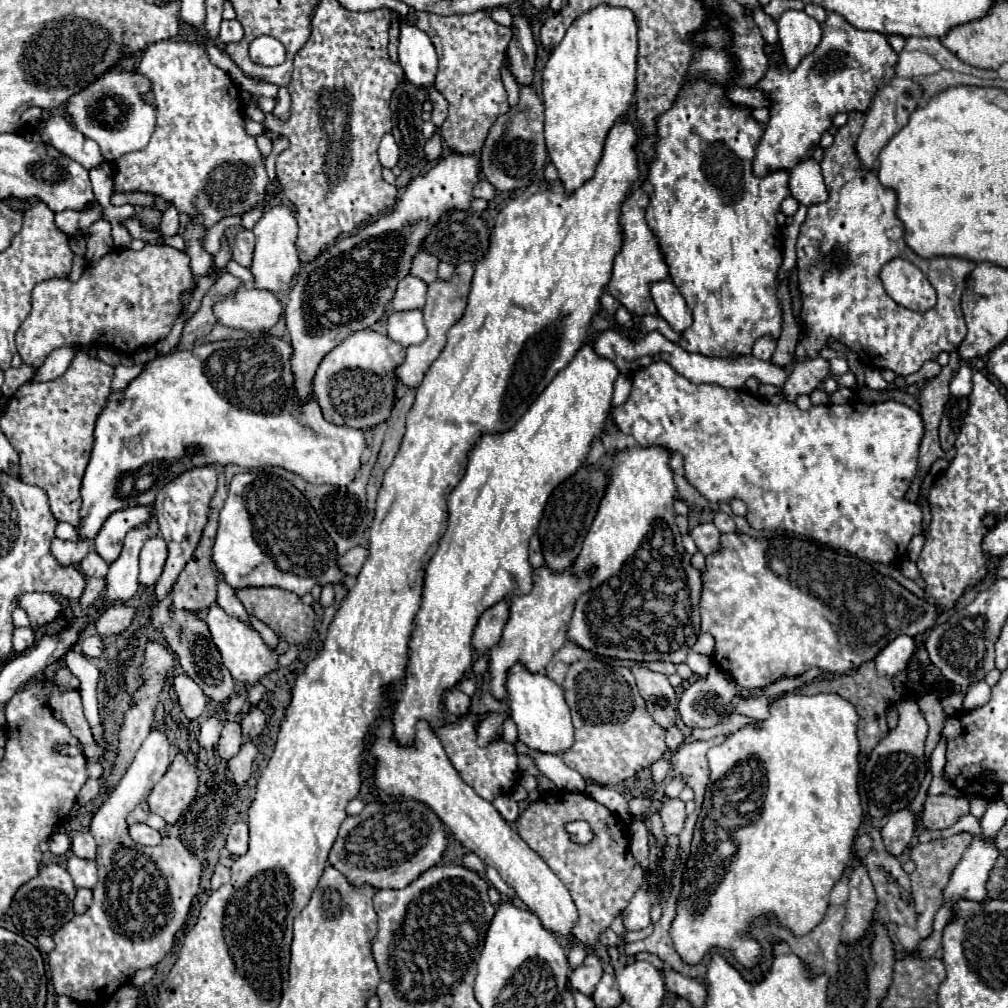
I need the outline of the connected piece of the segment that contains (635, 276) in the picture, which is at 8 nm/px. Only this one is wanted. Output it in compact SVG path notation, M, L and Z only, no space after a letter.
M642 188L634 190L634 192L624 200L624 204L622 204L622 212L620 212L622 248L620 248L620 252L618 252L616 258L614 258L612 278L610 278L608 286L606 286L606 290L608 290L608 292L610 292L610 294L612 294L622 306L626 306L626 310L628 310L630 314L636 314L636 316L644 316L646 312L648 312L648 314L656 314L656 306L654 306L654 302L652 302L652 298L650 298L650 282L666 280L666 278L668 278L668 266L664 264L662 254L660 254L660 250L658 250L658 242L656 242L656 238L654 238L654 234L652 234L652 230L648 228L646 218L644 218L646 206L648 206L648 196L646 196L646 192L644 192Z

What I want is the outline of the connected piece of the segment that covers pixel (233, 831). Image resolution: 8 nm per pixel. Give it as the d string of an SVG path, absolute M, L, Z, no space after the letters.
M236 822L230 828L230 834L226 838L226 848L236 856L242 856L248 850L248 824L246 822Z

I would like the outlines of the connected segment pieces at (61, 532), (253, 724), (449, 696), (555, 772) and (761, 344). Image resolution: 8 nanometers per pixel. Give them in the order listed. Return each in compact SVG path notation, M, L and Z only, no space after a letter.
M58 522L58 526L56 526L56 538L68 540L68 542L78 542L78 532L76 532L74 526L70 526L66 522Z
M258 708L250 710L246 714L246 720L240 720L240 728L242 728L242 734L246 740L256 740L260 736L260 732L264 730L264 724L266 724L266 714Z
M452 688L446 692L444 696L444 706L450 714L462 718L462 716L468 716L470 714L470 706L472 706L472 698L466 696L462 690L458 688Z
M516 742L516 750L522 752L522 754L532 756L532 760L534 760L536 766L538 766L538 770L540 770L544 776L548 776L558 790L584 792L584 778L582 778L578 772L570 770L570 768L562 762L560 756L556 756L556 754L550 756L550 754L534 752L534 750L526 748L526 746L520 744L520 742Z
M766 334L764 338L758 338L756 344L754 344L754 356L760 358L760 360L770 360L772 354L774 354L774 348L776 348L776 340Z

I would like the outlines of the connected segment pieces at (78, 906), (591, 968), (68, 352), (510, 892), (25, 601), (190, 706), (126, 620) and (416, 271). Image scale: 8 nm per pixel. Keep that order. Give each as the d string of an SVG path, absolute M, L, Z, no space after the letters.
M78 888L76 890L76 898L74 898L74 912L82 914L86 912L86 908L92 904L92 890L88 888Z
M589 954L583 964L571 972L570 986L590 998L594 994L594 988L600 982L603 973L600 960L595 955Z
M70 346L52 350L52 354L48 354L44 364L40 368L36 368L32 382L48 382L48 380L62 376L66 372L66 368L70 366L72 356L74 356L74 348L70 348Z
M486 868L486 878L490 885L494 886L501 894L506 895L509 899L517 897L515 891L500 878L500 874L494 868Z
M32 592L32 594L22 594L18 598L18 606L28 614L30 618L30 628L36 630L42 624L48 624L56 618L56 608L60 608L60 602L54 600L46 592Z
M186 674L174 676L172 678L172 688L178 694L178 704L184 712L184 716L190 722L194 722L194 720L198 720L200 716L206 714L208 698L204 696L202 688L190 676L186 676Z
M120 604L120 606L110 606L96 622L96 628L98 628L98 634L102 636L110 636L110 634L120 634L122 630L126 630L132 620L136 618L138 610L132 608L132 606L126 606L126 604Z
M420 252L416 254L416 258L412 260L412 268L410 268L410 274L424 280L426 284L434 282L436 280L436 268L438 268L438 260L436 256L430 256L426 252Z

